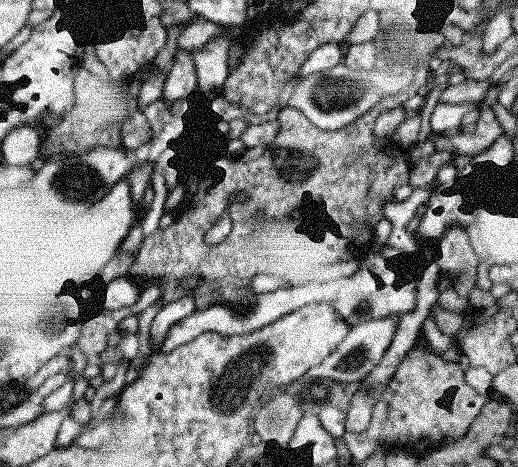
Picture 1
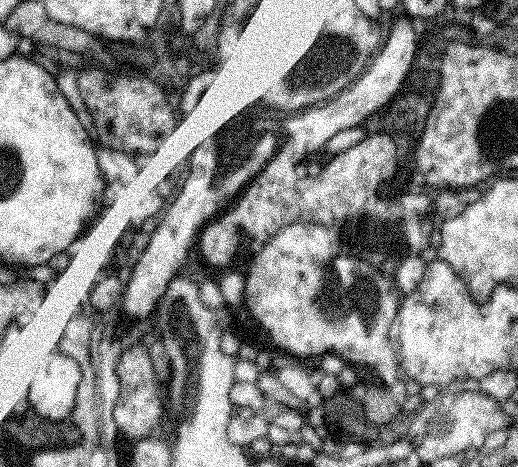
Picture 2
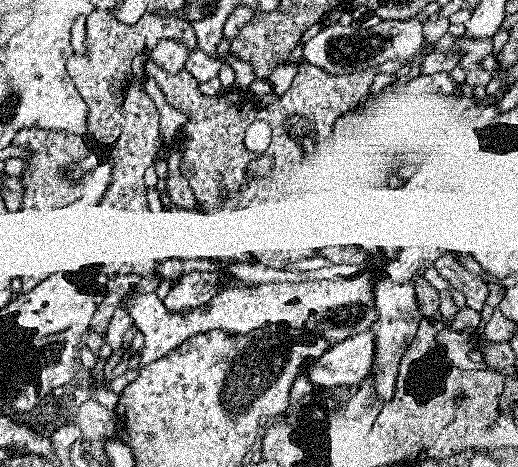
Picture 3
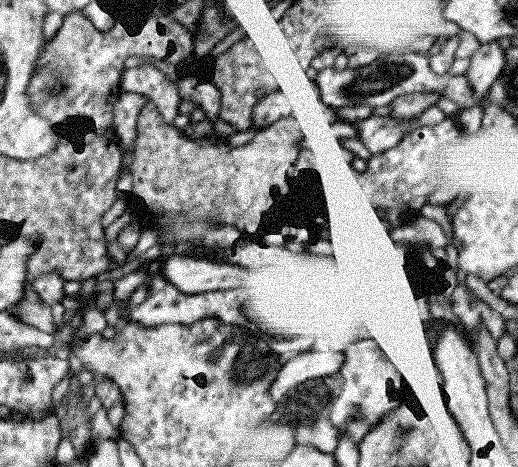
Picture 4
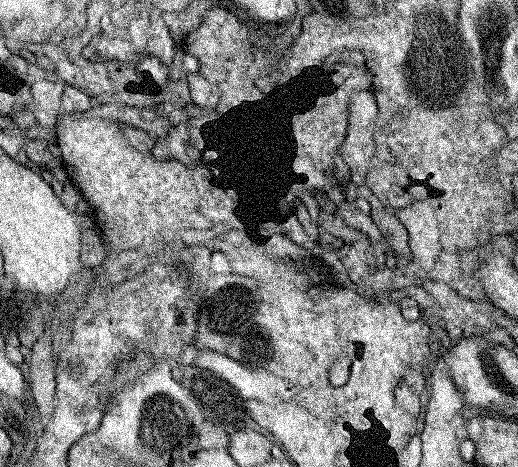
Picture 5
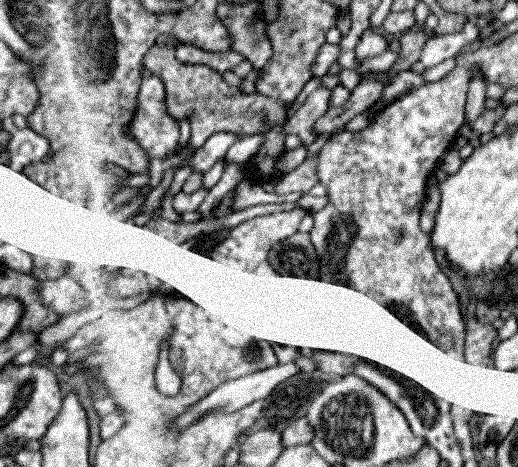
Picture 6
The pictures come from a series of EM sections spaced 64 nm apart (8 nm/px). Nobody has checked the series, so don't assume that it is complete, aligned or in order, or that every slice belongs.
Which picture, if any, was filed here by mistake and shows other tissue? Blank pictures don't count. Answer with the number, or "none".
2

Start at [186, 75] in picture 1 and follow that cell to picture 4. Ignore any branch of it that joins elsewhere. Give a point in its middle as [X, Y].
[126, 110]

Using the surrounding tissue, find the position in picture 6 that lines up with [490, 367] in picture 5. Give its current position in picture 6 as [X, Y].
[21, 401]

